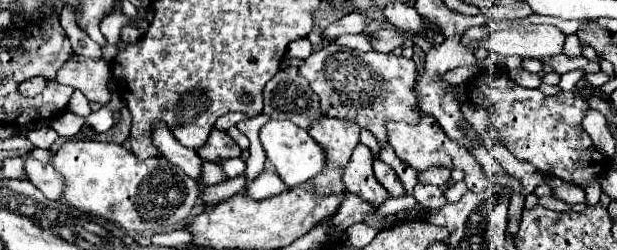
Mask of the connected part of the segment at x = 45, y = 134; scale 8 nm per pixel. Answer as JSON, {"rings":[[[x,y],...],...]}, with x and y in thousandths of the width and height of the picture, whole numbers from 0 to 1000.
{"rings":[[[84,508],[52,516],[52,524],[45,532],[45,564],[49,564],[55,588],[65,588],[65,596],[81,596],[91,556],[94,556],[94,532],[91,532]]]}

